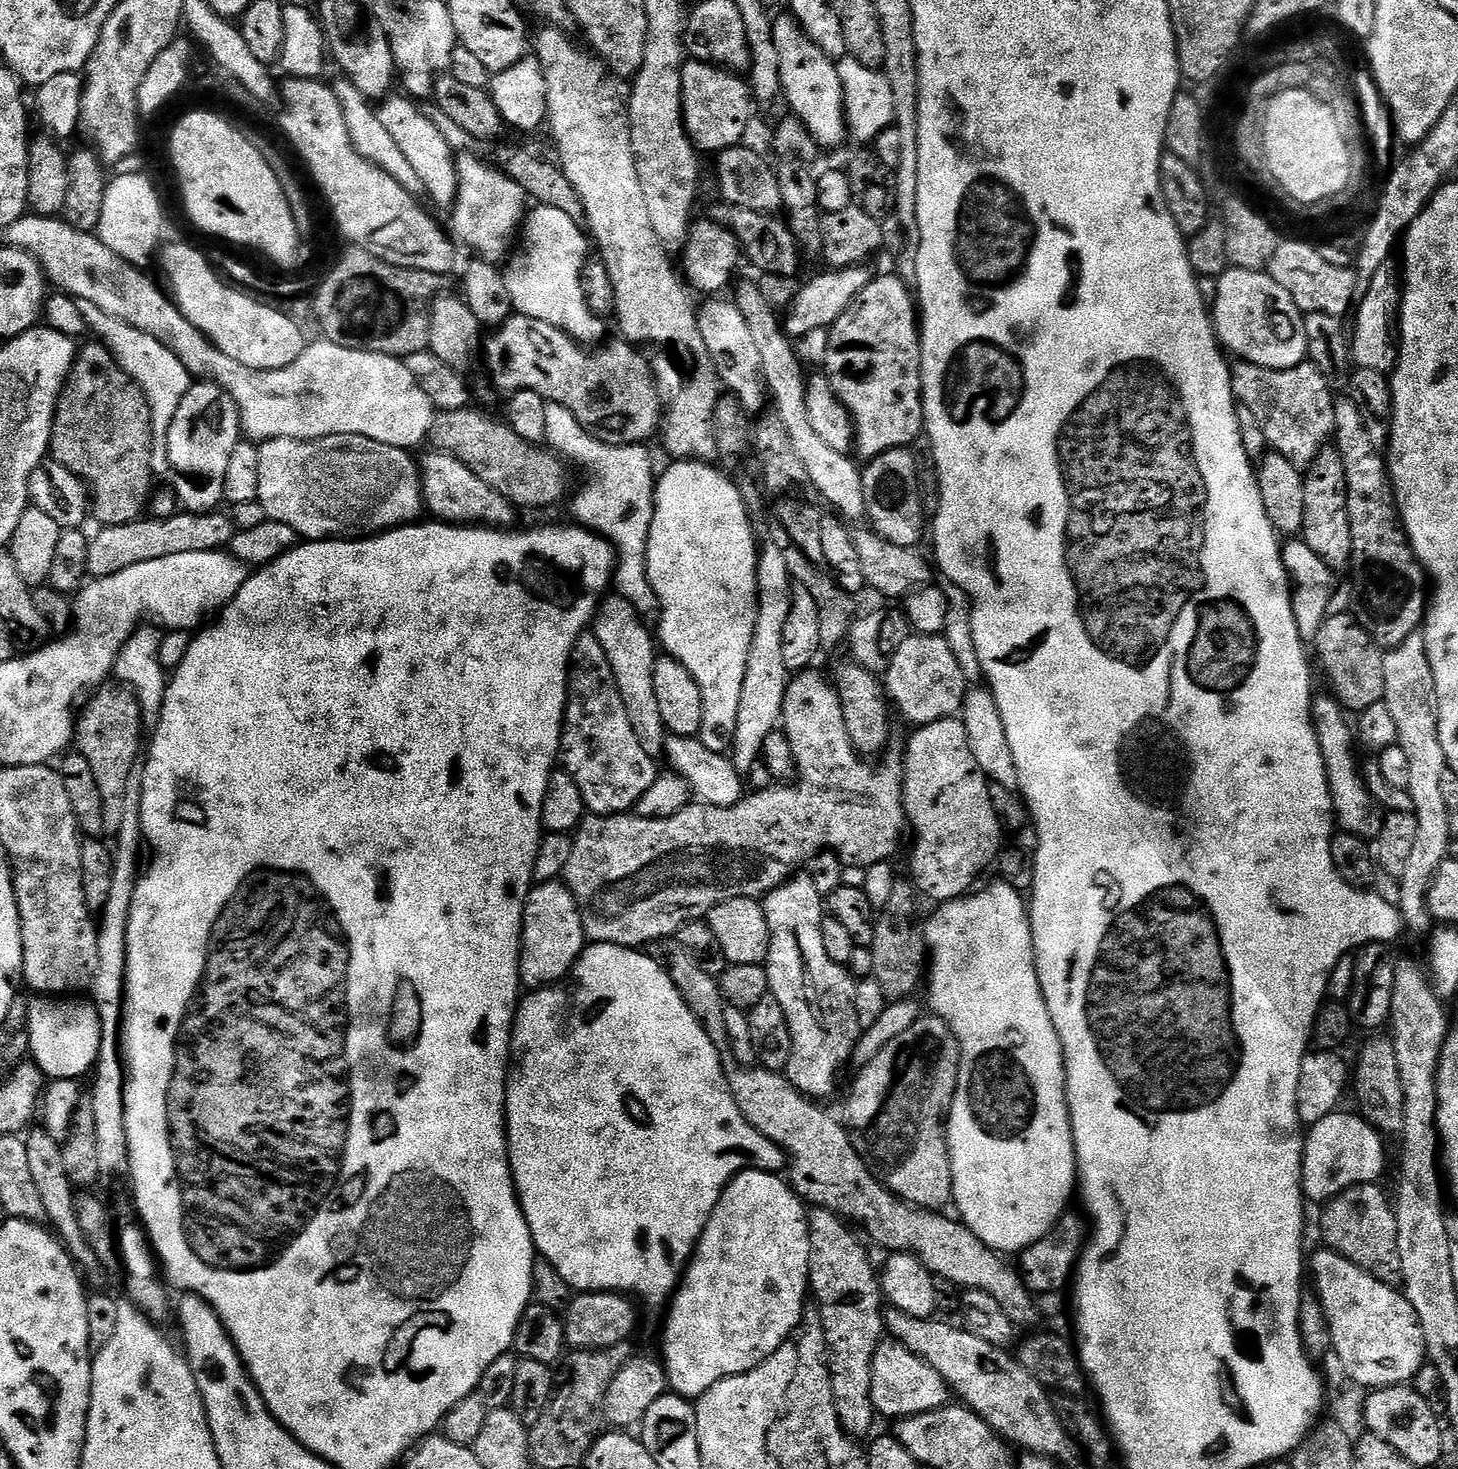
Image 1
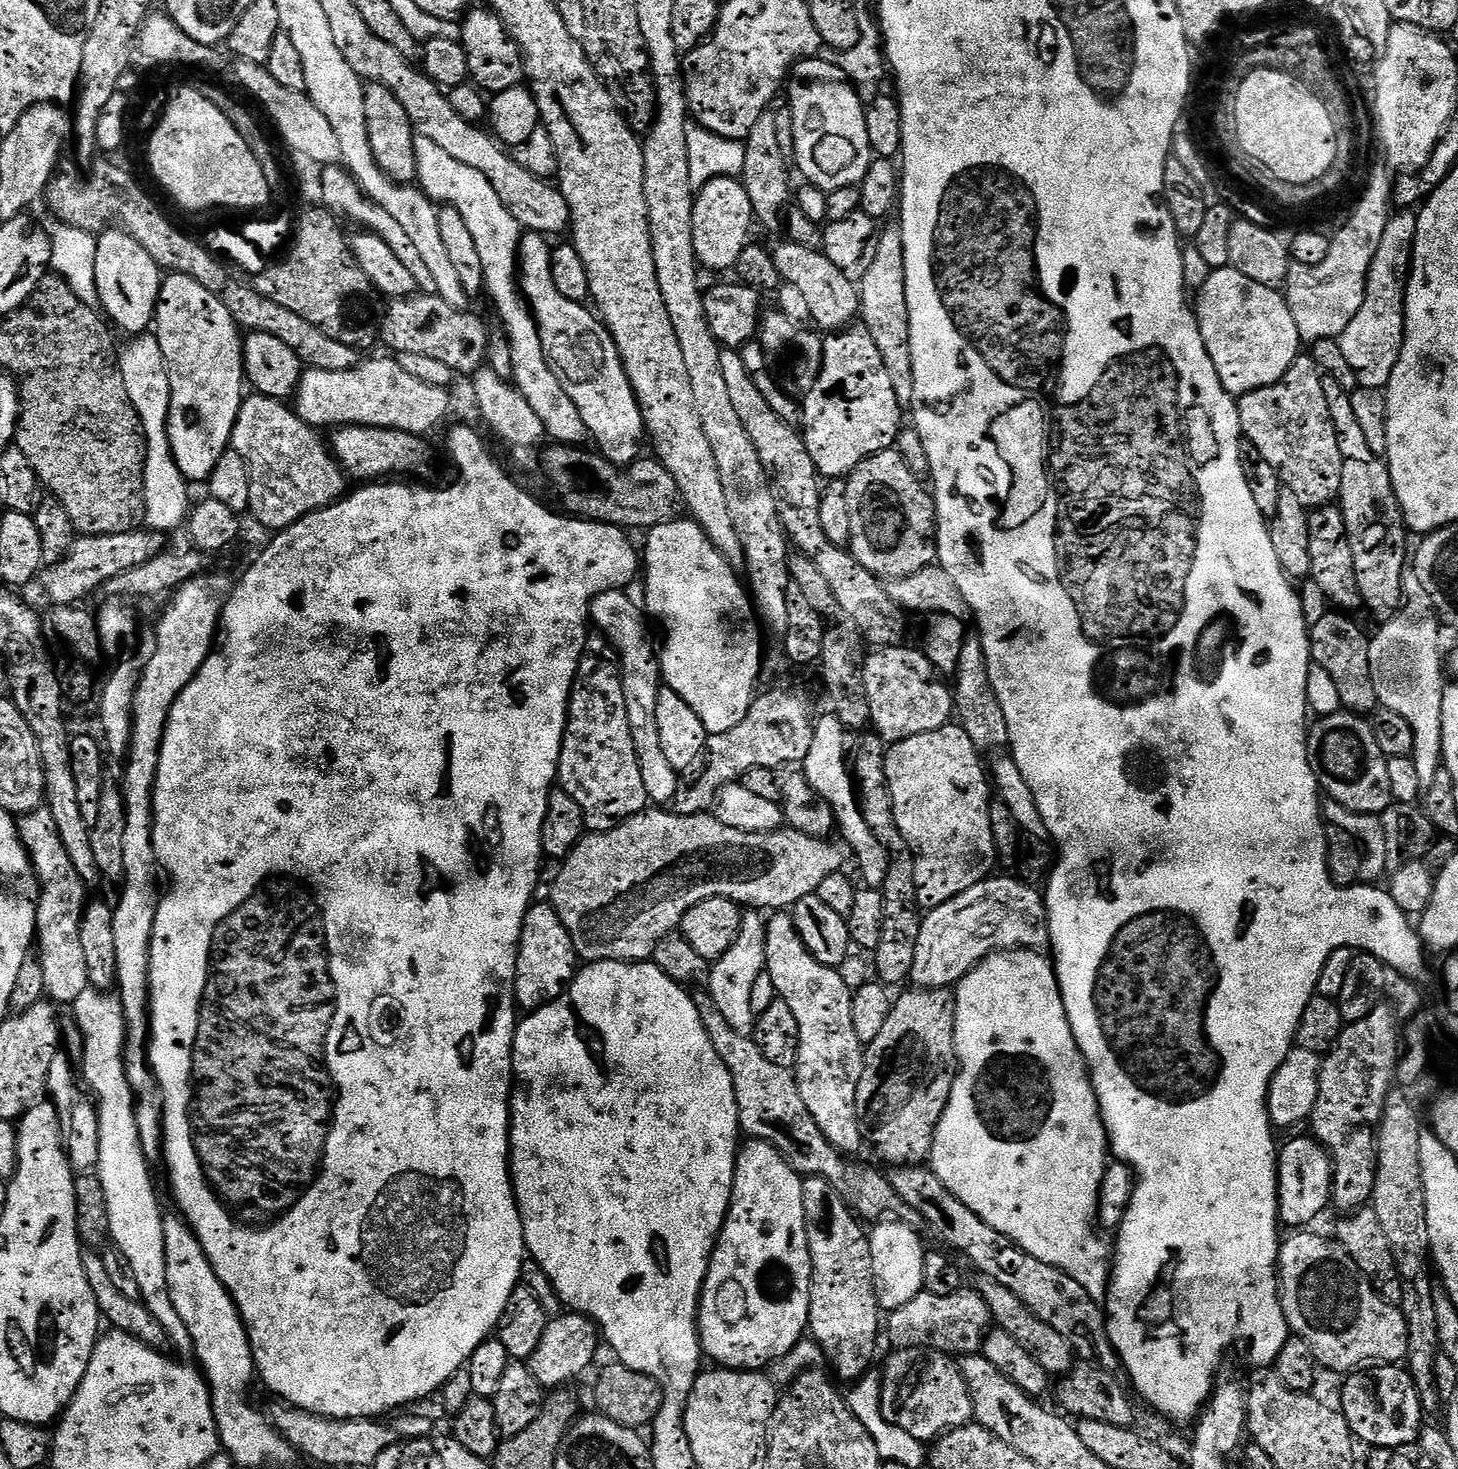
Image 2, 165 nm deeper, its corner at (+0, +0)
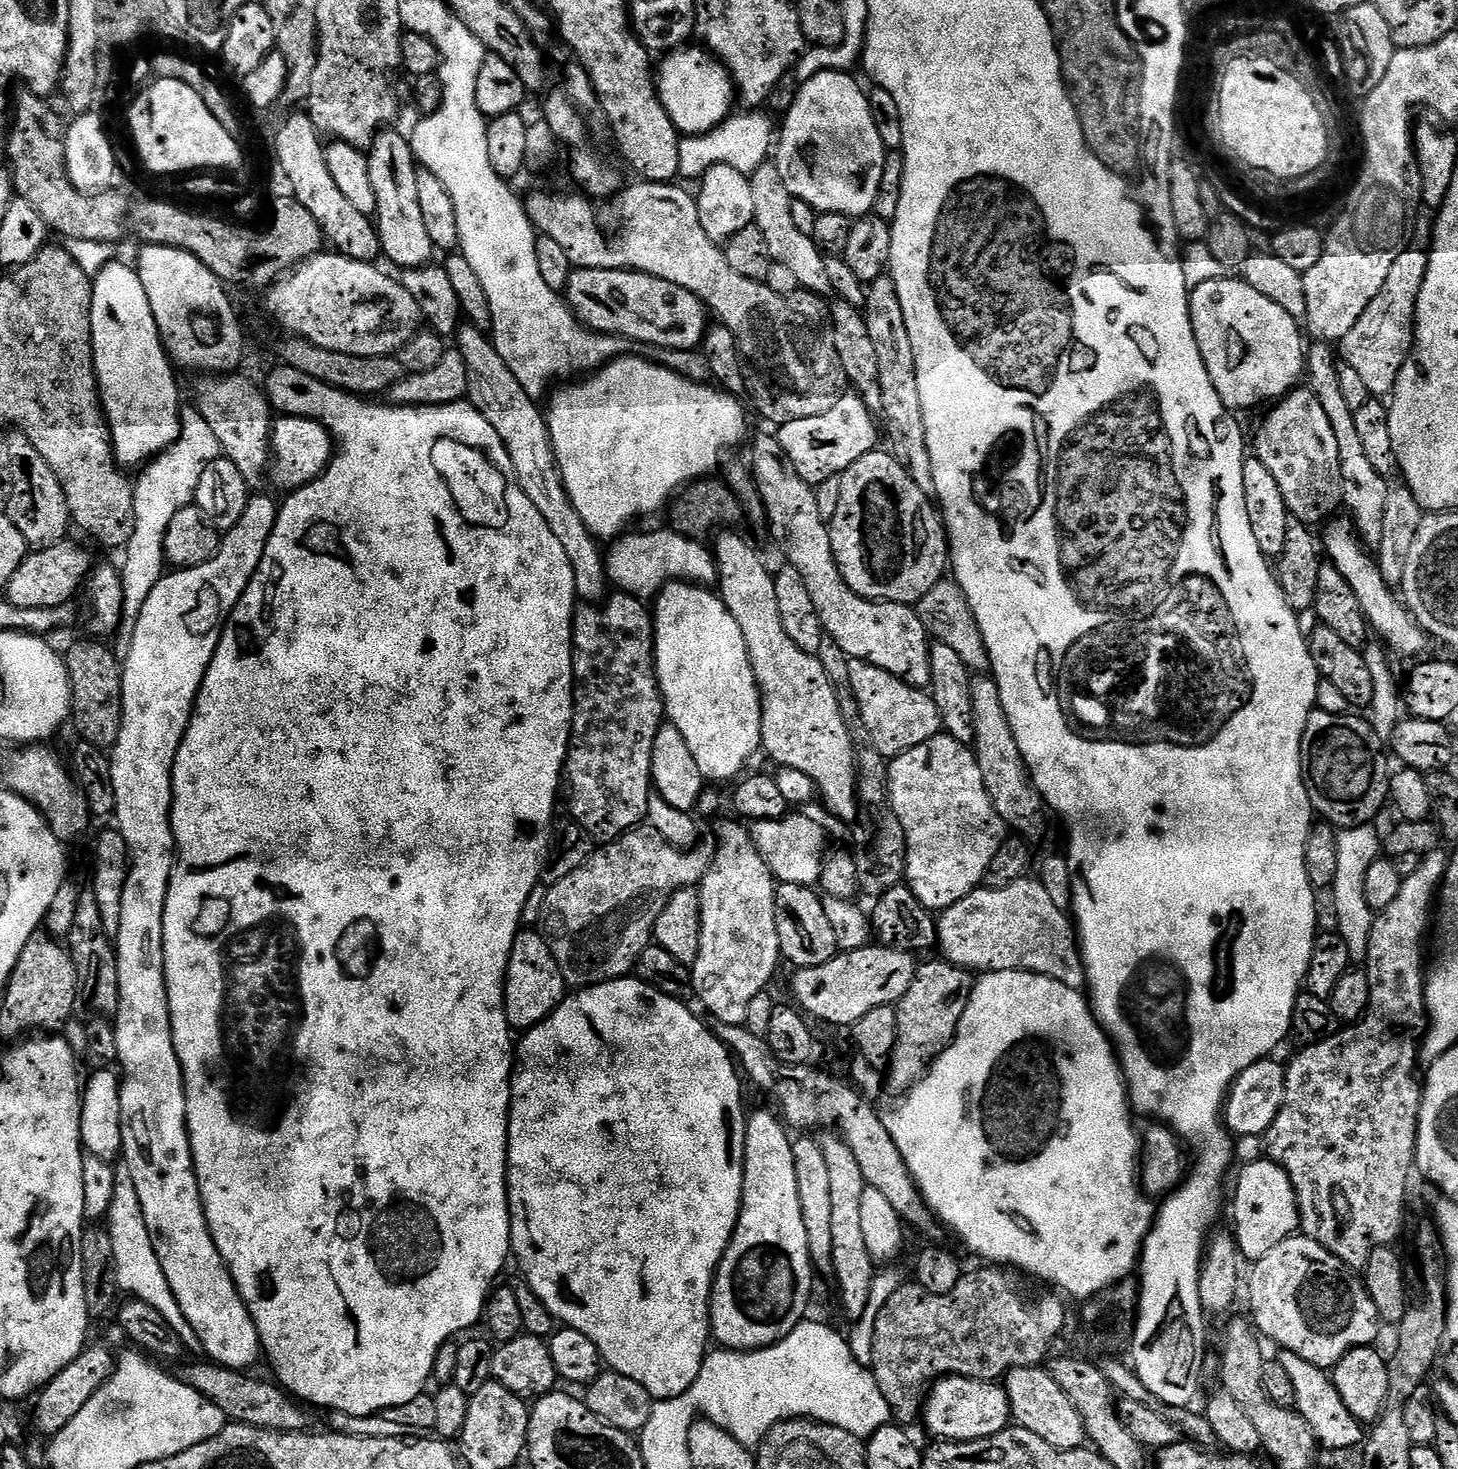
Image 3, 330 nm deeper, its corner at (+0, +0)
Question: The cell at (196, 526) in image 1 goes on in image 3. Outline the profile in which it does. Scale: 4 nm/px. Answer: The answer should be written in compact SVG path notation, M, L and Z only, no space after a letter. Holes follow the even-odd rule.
M65 538L59 544L29 551L28 556L14 570L14 578L10 578L6 589L8 600L14 606L27 609L49 608L50 606L62 606L73 599L72 595L87 581L94 560L88 557L84 548L71 544L71 539Z

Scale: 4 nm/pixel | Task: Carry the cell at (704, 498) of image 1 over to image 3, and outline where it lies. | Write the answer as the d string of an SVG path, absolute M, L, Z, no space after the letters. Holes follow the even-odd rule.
M673 582L655 597L654 623L656 676L660 680L667 719L679 730L682 738L686 738L690 754L694 754L694 762L698 762L698 770L702 770L705 781L735 781L745 771L743 768L756 748L758 752L761 747L760 688L752 673L752 663L748 661L746 642L742 638L742 630L738 630L738 622L734 622L730 610L726 610L715 591L687 582Z

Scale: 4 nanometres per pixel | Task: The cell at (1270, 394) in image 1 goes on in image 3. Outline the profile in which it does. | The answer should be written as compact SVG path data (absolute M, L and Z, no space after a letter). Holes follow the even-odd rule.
M1300 386L1293 389L1273 408L1263 420L1254 440L1255 457L1262 462L1278 482L1282 496L1286 499L1289 513L1309 526L1327 521L1337 508L1343 505L1344 483L1342 482L1341 459L1338 458L1338 440L1334 435L1330 418L1326 415L1321 402L1313 394L1311 387Z

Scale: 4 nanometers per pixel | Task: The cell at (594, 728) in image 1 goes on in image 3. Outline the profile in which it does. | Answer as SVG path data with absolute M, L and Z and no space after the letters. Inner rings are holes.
M619 590L613 591L605 604L601 602L584 602L577 607L576 613L572 615L572 737L568 743L568 757L564 760L564 771L562 773L563 783L566 785L566 792L568 788L568 808L570 811L571 819L578 822L578 826L582 829L586 835L592 837L596 842L607 842L614 840L618 836L623 836L625 832L631 830L631 828L637 827L647 817L648 814L648 800L654 794L652 787L652 755L654 754L654 738L658 738L658 730L661 724L665 723L666 713L664 710L664 696L660 692L660 680L656 676L656 626L654 623L653 613L650 611L649 605L645 601L639 600L637 596L630 596L627 592L621 592Z

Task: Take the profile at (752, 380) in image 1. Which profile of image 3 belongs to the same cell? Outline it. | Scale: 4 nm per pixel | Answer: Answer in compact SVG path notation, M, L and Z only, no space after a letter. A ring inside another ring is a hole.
M775 435L760 436L752 444L751 471L754 473L756 489L764 502L767 527L772 527L772 536L778 547L784 551L787 563L806 582L806 590L814 601L814 610L818 610L818 618L822 622L827 639L835 641L838 647L848 655L849 660L861 660L870 666L878 666L890 674L894 674L902 682L915 688L927 689L932 682L930 674L930 650L932 644L928 640L928 628L917 609L911 604L895 604L894 602L877 602L860 596L842 578L840 567L836 565L834 550L830 546L828 533L829 521L818 514L816 489L807 484L801 476L797 476L790 458L782 450Z

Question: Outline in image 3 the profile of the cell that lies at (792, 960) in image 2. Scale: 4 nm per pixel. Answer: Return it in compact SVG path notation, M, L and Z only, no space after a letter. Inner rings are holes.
M835 1131L832 1132L824 1132L818 1136L830 1177L830 1228L834 1233L832 1272L836 1276L836 1288L840 1291L840 1308L849 1316L849 1321L855 1322L862 1318L870 1302L872 1280L878 1274L877 1265L870 1258L870 1250L866 1250L866 1241L862 1234L862 1194L869 1186L862 1178L862 1169L858 1166L850 1146L846 1146Z

